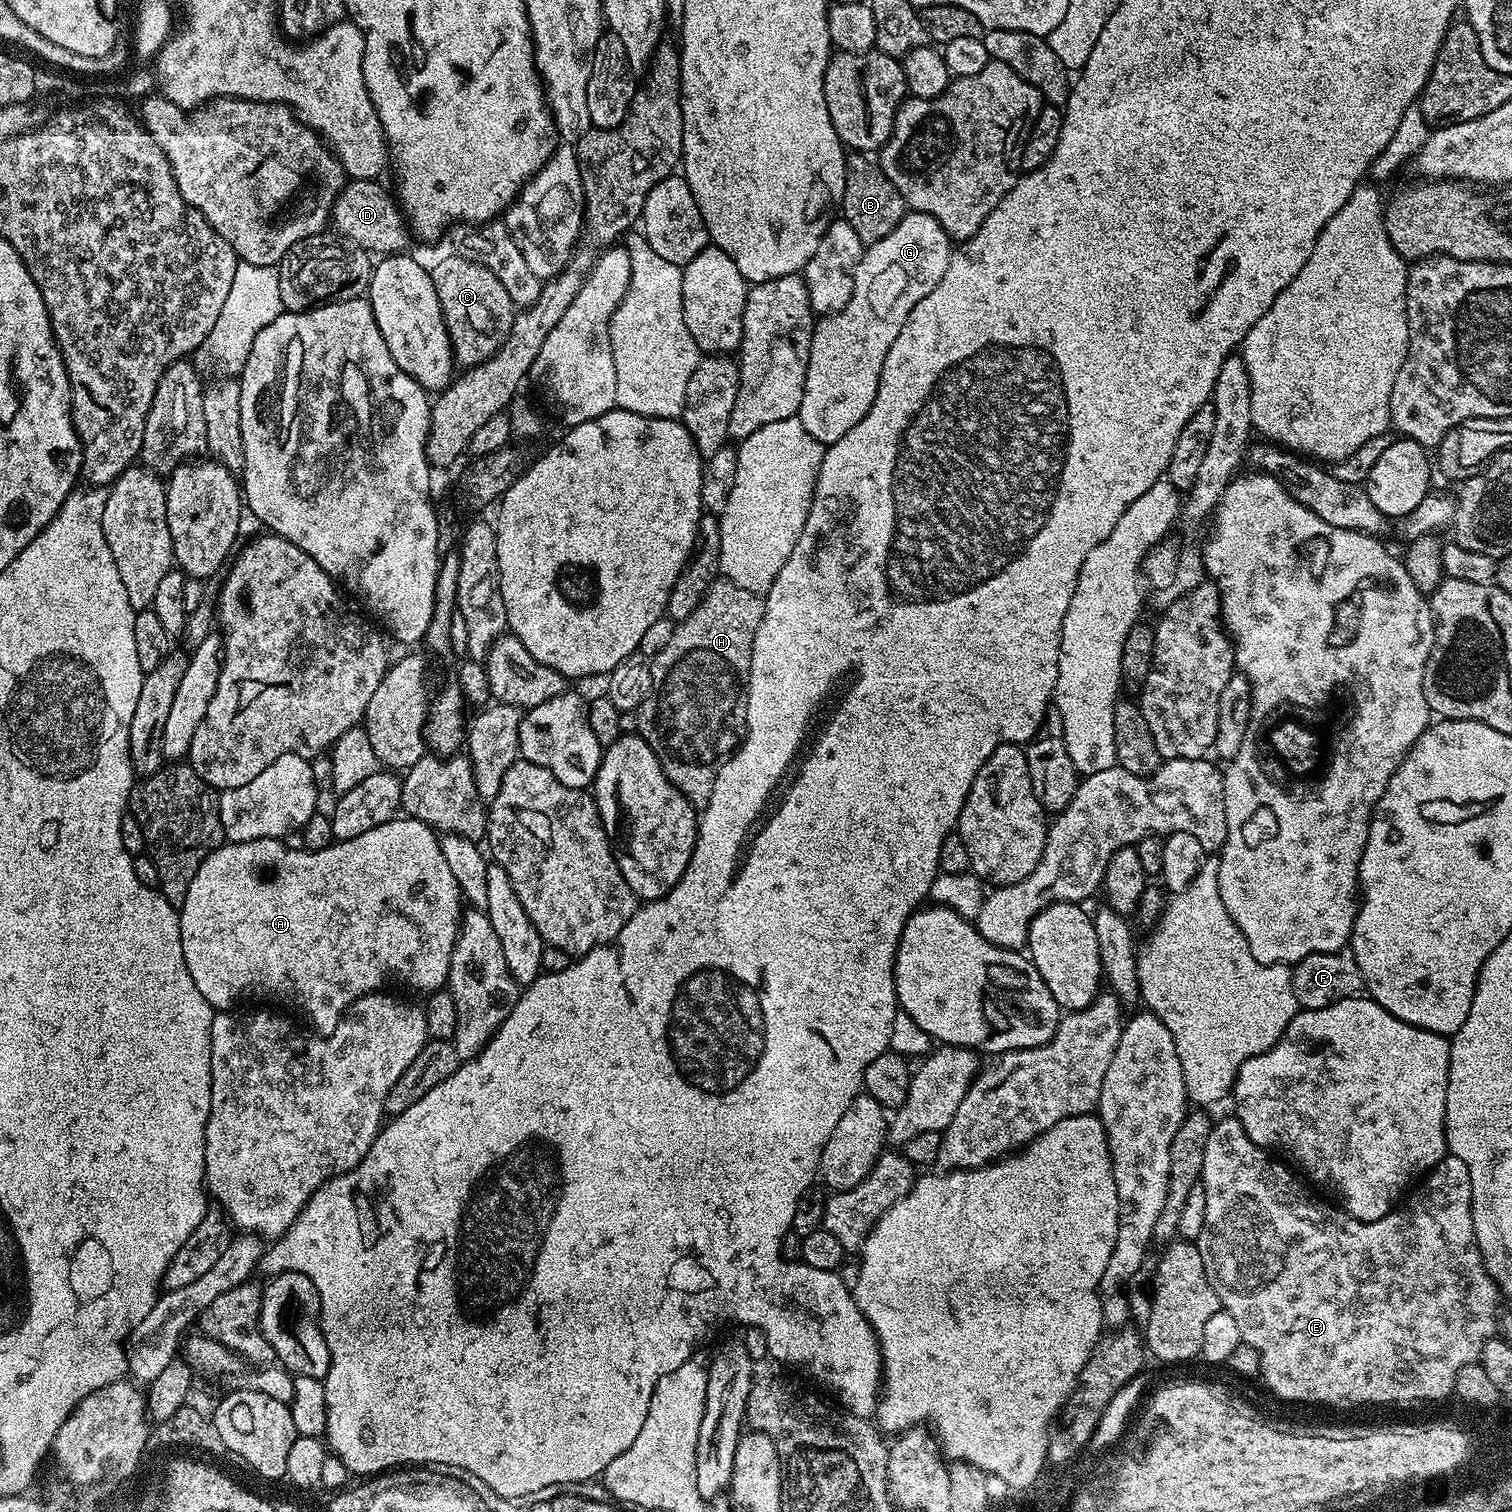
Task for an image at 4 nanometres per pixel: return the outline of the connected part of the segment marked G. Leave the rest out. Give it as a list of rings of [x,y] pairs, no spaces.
[[[905,211],[902,222],[878,242],[867,245],[856,267],[852,297],[840,312],[824,314],[815,321],[810,358],[798,418],[822,445],[838,442],[850,426],[858,426],[878,394],[882,362],[894,338],[898,338],[910,310],[946,274],[953,245],[946,230],[930,214]]]

